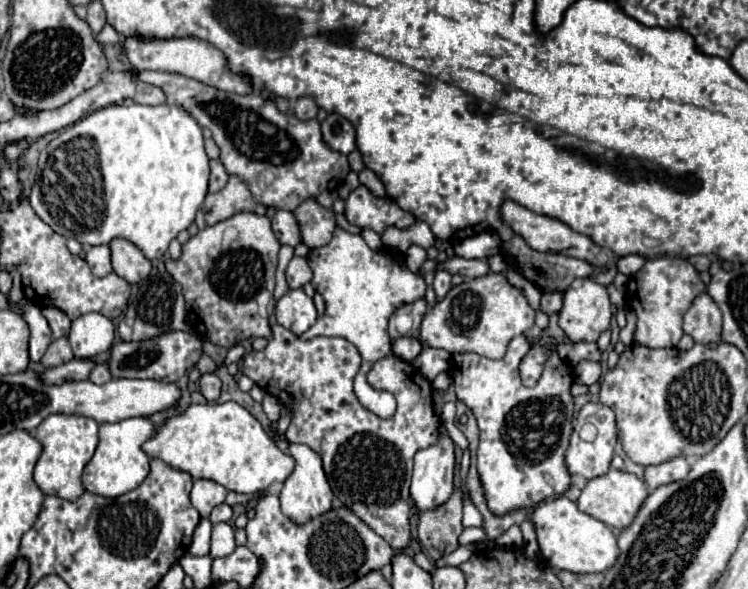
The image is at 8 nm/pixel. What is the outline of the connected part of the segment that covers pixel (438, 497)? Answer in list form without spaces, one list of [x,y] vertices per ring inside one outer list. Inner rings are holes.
[[[440,425],[438,441],[416,453],[410,495],[420,511],[442,505],[454,491],[454,447],[446,427]]]

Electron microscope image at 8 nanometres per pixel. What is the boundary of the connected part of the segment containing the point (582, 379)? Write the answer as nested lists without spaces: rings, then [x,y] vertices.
[[[580,361],[574,367],[574,379],[584,385],[596,383],[600,379],[600,375],[602,375],[602,367],[598,361]]]

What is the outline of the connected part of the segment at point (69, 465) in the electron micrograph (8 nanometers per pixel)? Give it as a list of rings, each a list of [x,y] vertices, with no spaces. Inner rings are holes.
[[[50,415],[36,427],[36,439],[42,443],[42,455],[34,469],[34,481],[44,495],[56,495],[66,501],[78,501],[84,493],[82,471],[98,445],[98,423],[82,415]]]

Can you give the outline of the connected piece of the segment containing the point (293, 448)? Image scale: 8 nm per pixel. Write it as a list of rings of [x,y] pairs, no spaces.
[[[282,409],[282,417],[278,421],[278,437],[288,443],[288,455],[294,457],[296,467],[290,473],[290,477],[284,481],[284,489],[280,493],[280,503],[282,503],[282,513],[286,513],[286,517],[290,517],[292,521],[302,523],[302,521],[308,521],[310,517],[318,517],[318,515],[326,513],[332,507],[332,497],[334,495],[332,495],[332,489],[328,485],[326,473],[322,469],[322,457],[316,451],[312,451],[310,447],[306,447],[306,445],[290,443],[286,439],[288,425],[290,425],[290,411]]]

